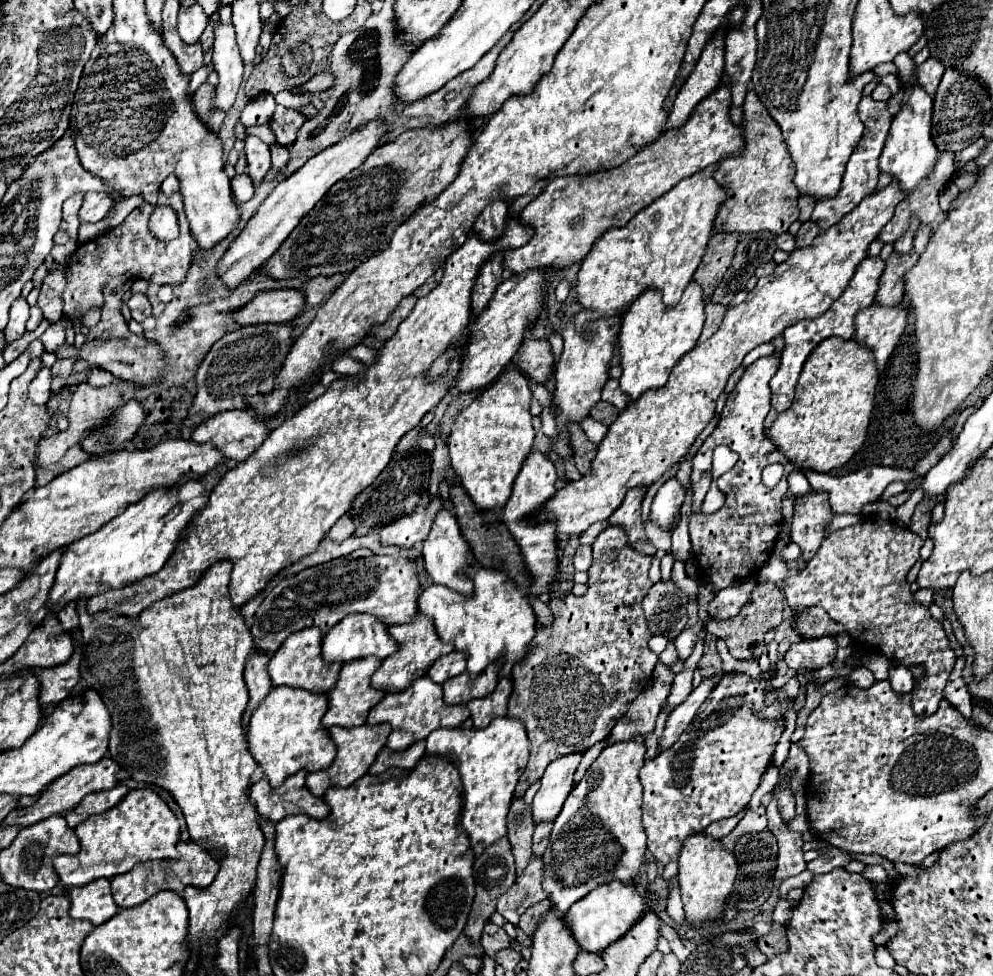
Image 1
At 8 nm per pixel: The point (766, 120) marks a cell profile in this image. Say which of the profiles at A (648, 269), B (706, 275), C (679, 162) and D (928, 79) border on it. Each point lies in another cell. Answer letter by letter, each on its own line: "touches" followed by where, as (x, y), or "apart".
A: touches (725, 194)
B: touches (728, 231)
C: touches (741, 150)
D: apart

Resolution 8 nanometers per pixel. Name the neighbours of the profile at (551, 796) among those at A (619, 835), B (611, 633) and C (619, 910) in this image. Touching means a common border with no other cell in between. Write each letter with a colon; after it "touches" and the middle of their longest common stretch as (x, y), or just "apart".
A: touches (563, 804)
B: touches (556, 758)
C: apart

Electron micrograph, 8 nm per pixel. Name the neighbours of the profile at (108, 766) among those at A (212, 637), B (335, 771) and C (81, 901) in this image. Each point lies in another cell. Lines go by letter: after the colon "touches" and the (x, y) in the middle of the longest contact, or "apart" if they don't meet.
A: touches (116, 764)
B: apart
C: apart

